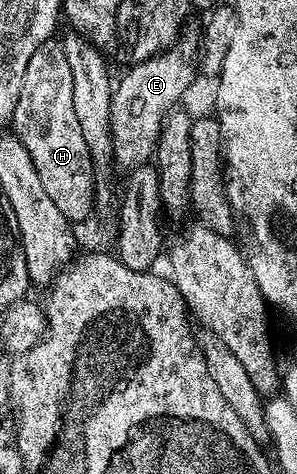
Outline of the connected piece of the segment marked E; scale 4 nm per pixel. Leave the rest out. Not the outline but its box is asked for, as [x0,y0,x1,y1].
[110,32,200,171]

